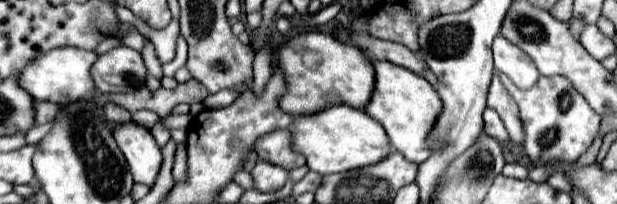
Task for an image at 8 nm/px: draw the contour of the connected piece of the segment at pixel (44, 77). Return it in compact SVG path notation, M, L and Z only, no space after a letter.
M58 47L38 57L38 61L30 63L24 73L18 75L18 81L36 101L52 101L64 105L78 99L90 99L96 93L96 85L90 75L96 59L98 55L94 51L84 51L78 47Z

